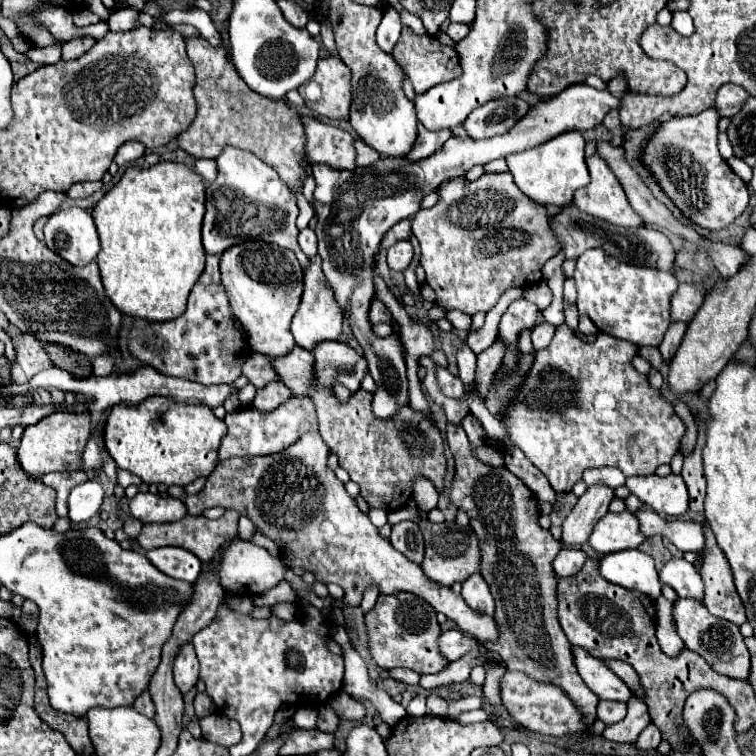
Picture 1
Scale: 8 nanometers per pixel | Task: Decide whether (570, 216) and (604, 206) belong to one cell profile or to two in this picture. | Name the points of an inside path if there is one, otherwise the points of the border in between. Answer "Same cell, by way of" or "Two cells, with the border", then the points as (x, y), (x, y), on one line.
Two cells, with the border (573, 204), (588, 213), (588, 215), (593, 215), (614, 225), (635, 230), (646, 225)

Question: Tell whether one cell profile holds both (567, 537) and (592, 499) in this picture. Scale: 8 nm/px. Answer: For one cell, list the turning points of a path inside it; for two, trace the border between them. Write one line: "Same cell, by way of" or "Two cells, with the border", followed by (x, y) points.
Same cell, by way of (587, 514)

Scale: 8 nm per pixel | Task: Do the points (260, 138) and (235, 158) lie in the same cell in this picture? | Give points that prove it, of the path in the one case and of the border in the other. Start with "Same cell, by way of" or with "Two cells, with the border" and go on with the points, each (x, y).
Two cells, with the border (216, 160), (226, 147), (251, 151), (262, 159), (264, 163), (273, 167), (280, 176), (280, 179), (294, 194)

